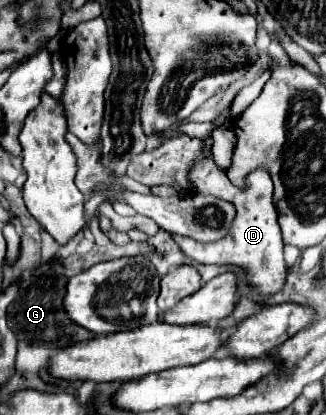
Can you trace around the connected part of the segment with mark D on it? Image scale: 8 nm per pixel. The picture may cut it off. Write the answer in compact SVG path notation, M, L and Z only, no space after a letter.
M212 137L202 139L204 143L204 159L198 159L190 173L190 185L194 191L202 191L204 187L214 187L214 197L220 197L236 207L236 217L230 225L230 231L224 239L218 239L216 243L200 243L196 239L188 239L184 235L172 235L180 251L194 259L196 263L216 263L216 265L238 265L248 269L248 281L258 289L262 295L272 295L282 289L286 281L288 265L282 257L282 233L278 225L278 213L272 203L272 179L264 167L258 167L256 171L250 171L244 179L244 189L230 183L226 177L226 171L218 167L212 159Z

